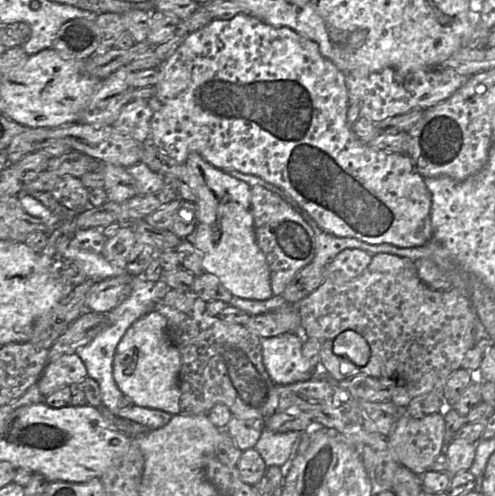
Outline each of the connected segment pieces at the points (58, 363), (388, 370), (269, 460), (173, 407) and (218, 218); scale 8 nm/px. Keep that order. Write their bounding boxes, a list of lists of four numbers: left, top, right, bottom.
[[37,354,87,396],[291,253,476,408],[255,428,303,467],[113,310,181,415],[184,152,274,299]]

